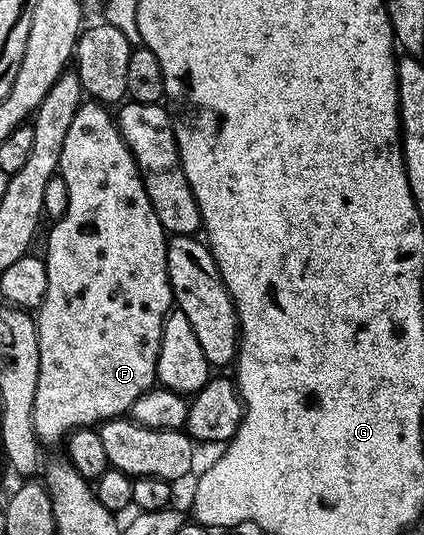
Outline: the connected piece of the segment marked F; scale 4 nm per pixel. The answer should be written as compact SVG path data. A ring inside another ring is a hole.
M84 101L79 106L79 112L69 124L69 133L65 137L65 145L61 148L61 161L59 162L58 175L63 178L69 189L69 205L59 219L54 220L51 232L47 235L47 288L43 304L37 309L37 326L39 328L39 376L37 377L37 397L33 397L33 429L35 438L47 443L62 444L67 436L81 427L95 427L106 423L108 419L118 419L126 416L131 410L133 401L141 397L141 393L151 390L156 386L155 370L157 357L161 349L161 333L165 325L165 317L173 310L171 286L167 276L167 241L168 232L163 230L161 221L157 221L157 213L149 201L149 193L145 193L143 179L135 164L133 153L129 145L119 132L116 116L111 115L106 106L98 101Z

